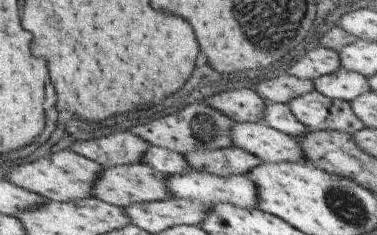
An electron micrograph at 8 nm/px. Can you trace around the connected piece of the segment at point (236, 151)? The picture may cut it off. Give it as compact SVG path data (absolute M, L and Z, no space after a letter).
M237 146L202 150L183 155L195 171L217 176L245 175L263 164L254 154Z

